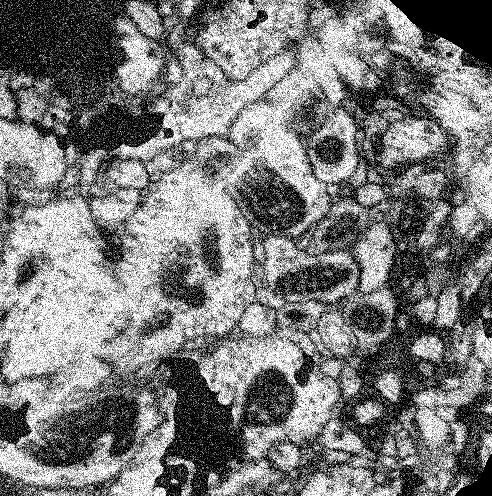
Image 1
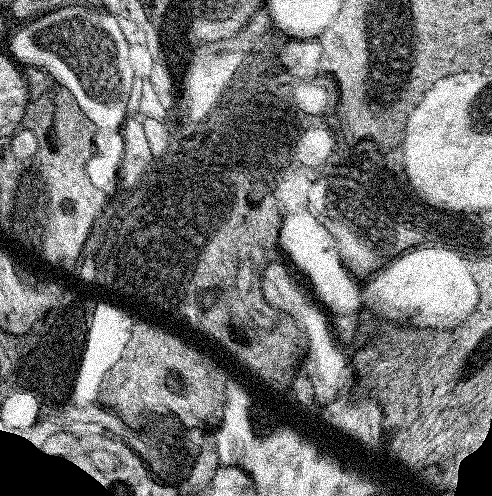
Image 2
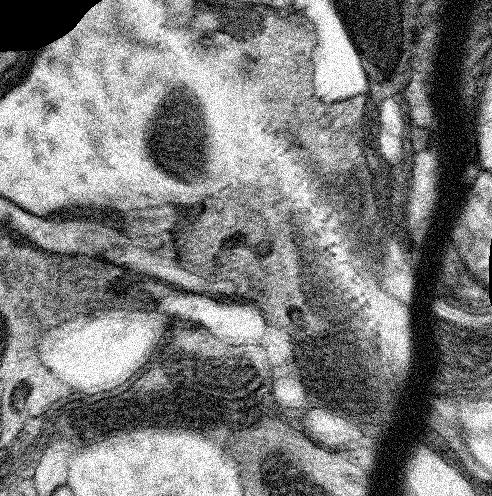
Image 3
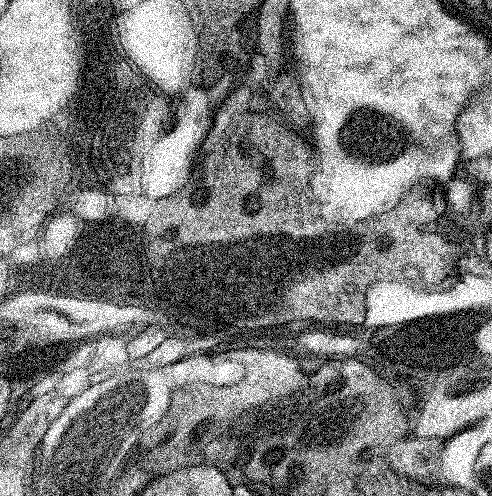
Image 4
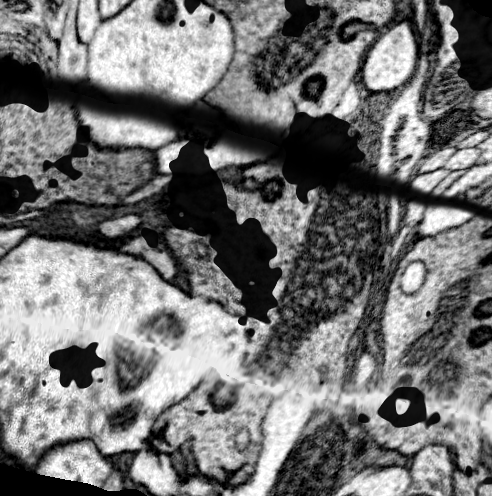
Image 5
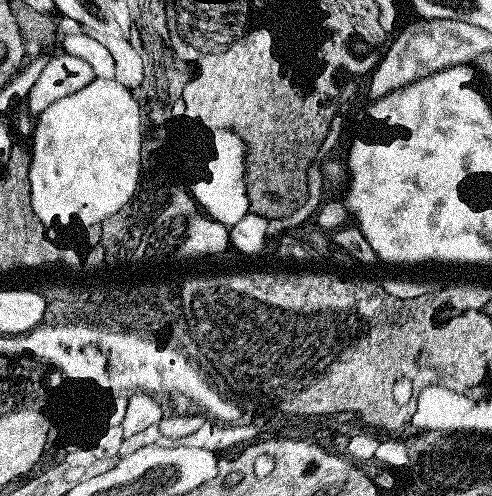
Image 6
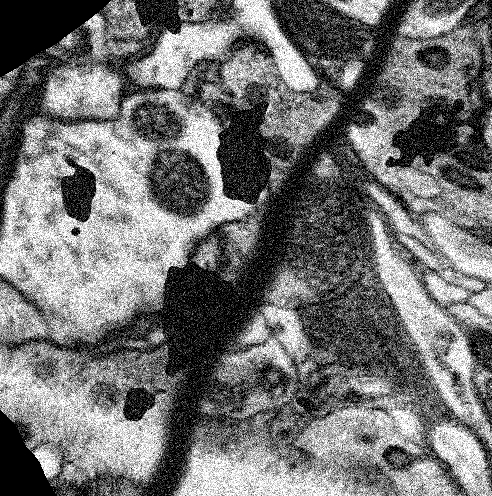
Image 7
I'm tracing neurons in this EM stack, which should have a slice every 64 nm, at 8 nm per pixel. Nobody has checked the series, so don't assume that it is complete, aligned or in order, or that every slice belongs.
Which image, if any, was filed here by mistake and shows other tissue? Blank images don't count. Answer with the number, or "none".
1

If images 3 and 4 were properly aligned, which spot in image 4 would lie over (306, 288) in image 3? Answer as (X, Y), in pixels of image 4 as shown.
(197, 249)

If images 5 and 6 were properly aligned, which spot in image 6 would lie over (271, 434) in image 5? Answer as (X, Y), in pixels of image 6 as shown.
(448, 396)

